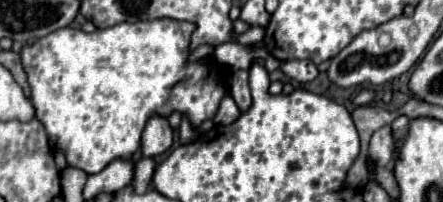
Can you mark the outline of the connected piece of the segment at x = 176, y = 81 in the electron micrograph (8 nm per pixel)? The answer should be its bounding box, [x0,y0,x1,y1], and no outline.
[22,19,230,175]

